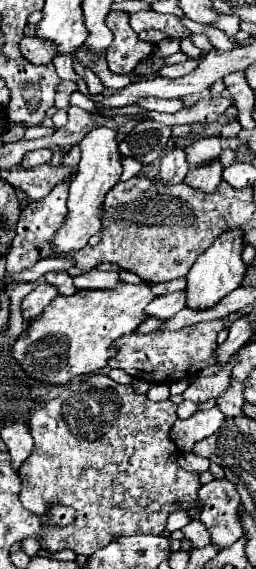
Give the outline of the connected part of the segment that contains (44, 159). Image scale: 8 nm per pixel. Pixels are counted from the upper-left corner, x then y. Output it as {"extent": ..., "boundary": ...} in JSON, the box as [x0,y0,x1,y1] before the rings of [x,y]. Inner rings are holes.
{"extent":[22,150,52,168],"boundary":[[[34,150],[34,152],[28,152],[28,156],[24,156],[22,160],[22,168],[36,168],[36,166],[42,166],[42,164],[48,164],[52,160],[52,152],[50,150]]]}

